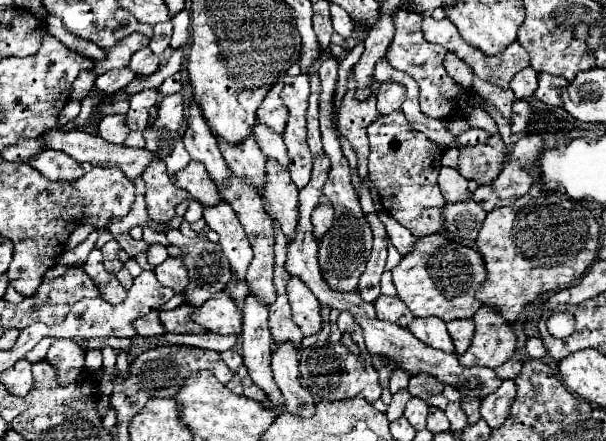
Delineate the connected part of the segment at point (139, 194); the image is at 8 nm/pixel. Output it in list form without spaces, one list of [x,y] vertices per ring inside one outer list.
[[[138,177],[138,179],[134,181],[134,187],[136,187],[136,201],[134,201],[130,213],[128,213],[124,219],[112,223],[112,227],[108,227],[108,231],[96,231],[98,235],[110,233],[112,237],[116,237],[116,235],[120,235],[120,233],[130,231],[130,229],[136,227],[136,225],[140,225],[140,227],[152,227],[152,229],[158,229],[158,227],[160,227],[160,223],[158,223],[158,225],[152,223],[152,221],[148,219],[148,215],[146,215],[146,205],[144,205],[144,191],[146,191],[146,185],[144,185],[142,177]]]

